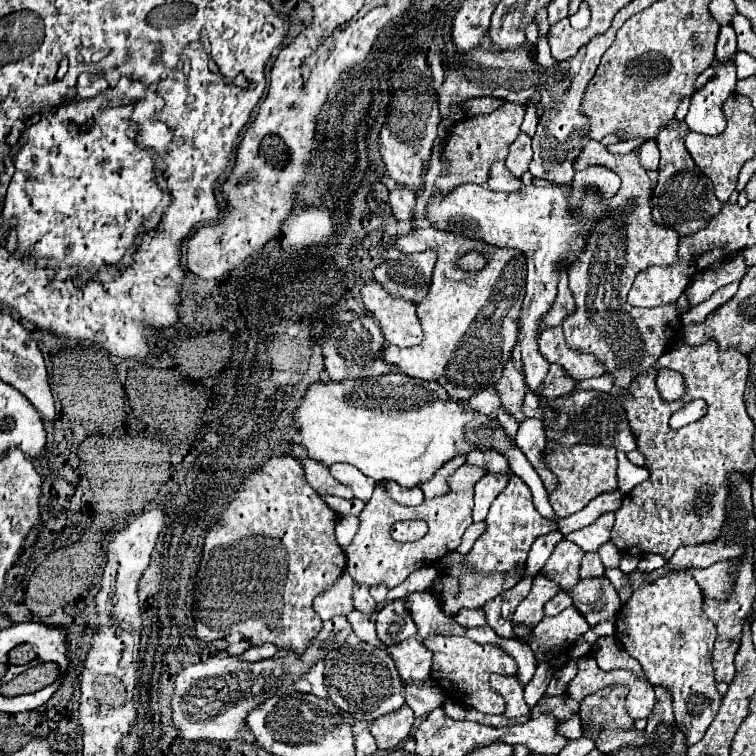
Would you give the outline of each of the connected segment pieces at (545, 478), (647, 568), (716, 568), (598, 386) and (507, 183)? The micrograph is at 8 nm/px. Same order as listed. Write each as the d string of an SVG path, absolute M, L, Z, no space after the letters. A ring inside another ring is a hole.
M527 417L519 431L517 431L517 447L523 449L525 457L533 465L533 469L539 473L547 495L557 489L557 477L553 477L551 469L543 461L543 451L545 451L545 433L543 433L543 423L539 419Z
M641 555L641 561L639 561L639 567L637 569L639 569L639 573L647 575L647 573L663 567L665 563L667 561L663 557L659 557L659 555Z
M735 559L729 561L721 561L717 565L711 565L707 569L695 569L691 571L691 575L695 577L695 581L703 587L703 591L713 597L713 599L727 599L731 593L729 581L731 581L731 573L735 571Z
M607 373L607 375L601 375L601 377L595 377L595 379L587 379L587 381L579 381L575 391L579 389L595 389L595 391L605 391L609 393L613 389L613 377Z
M497 161L497 163L493 163L491 165L491 171L489 171L489 187L493 189L493 191L499 191L499 189L503 189L503 191L507 191L507 193L511 193L511 191L517 191L517 189L521 189L523 187L523 183L519 181L519 179L515 179L511 173L509 173L509 169L505 167L505 163L503 161Z

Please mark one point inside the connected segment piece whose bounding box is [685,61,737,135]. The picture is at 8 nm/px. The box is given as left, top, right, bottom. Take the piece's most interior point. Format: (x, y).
(705, 116)

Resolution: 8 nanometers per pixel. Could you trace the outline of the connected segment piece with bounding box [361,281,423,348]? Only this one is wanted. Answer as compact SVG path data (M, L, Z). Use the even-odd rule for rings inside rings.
M371 281L361 289L367 311L379 321L381 333L389 345L411 348L423 339L423 332L417 325L415 301L389 295L381 283Z

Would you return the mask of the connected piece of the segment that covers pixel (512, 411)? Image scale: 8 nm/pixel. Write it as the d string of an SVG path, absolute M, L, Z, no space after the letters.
M513 359L505 365L503 369L503 377L501 381L495 385L495 389L499 389L499 397L501 397L501 407L517 421L517 425L521 423L521 419L525 419L525 413L521 409L523 405L523 397L525 397L525 381L521 377L521 373L515 369Z

